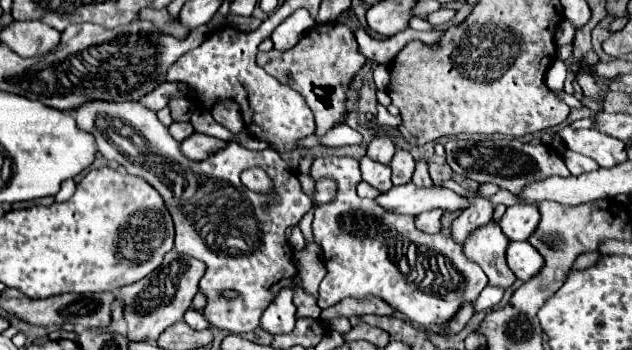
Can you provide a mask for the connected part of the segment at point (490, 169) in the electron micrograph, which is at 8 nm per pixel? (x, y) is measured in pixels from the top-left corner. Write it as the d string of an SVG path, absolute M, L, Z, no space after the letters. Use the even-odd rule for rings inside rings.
M451 138L445 144L445 150L447 150L447 164L453 168L453 172L475 182L493 182L501 188L507 188L513 194L519 194L527 184L533 184L535 180L545 180L549 176L571 176L561 154L547 144L531 146L517 138L497 138L497 140Z

